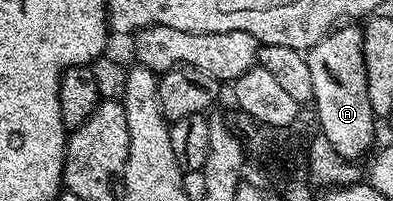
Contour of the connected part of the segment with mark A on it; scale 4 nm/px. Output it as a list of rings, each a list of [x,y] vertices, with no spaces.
[[[339,24],[325,34],[322,39],[305,51],[306,63],[308,64],[308,73],[312,75],[312,107],[318,113],[317,129],[340,156],[358,160],[361,154],[369,155],[371,153],[370,145],[374,142],[374,121],[376,115],[372,108],[372,100],[368,92],[368,68],[366,67],[366,51],[368,49],[368,38],[358,24]]]

